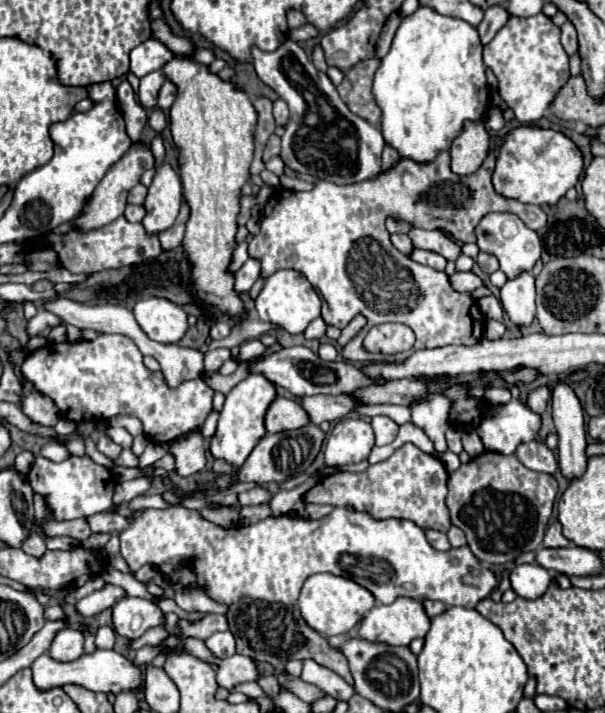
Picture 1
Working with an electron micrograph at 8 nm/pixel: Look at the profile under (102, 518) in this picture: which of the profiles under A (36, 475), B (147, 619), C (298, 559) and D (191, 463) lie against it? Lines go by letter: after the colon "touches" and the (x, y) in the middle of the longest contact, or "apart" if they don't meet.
A: touches (97, 513)
B: apart
C: touches (126, 528)
D: apart

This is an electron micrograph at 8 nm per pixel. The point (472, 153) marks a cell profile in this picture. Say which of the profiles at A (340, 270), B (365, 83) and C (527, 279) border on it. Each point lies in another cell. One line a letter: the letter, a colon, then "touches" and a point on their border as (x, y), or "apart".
A: touches (468, 174)
B: apart
C: apart

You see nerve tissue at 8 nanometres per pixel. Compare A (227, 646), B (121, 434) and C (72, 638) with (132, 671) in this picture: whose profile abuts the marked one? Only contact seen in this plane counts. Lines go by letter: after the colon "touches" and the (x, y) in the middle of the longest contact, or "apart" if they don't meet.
A: apart
B: apart
C: touches (67, 661)

